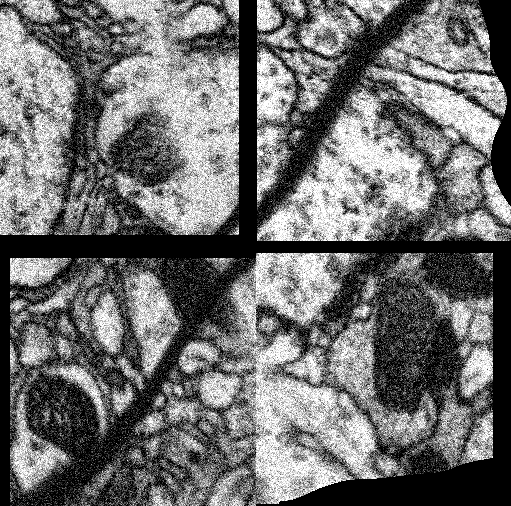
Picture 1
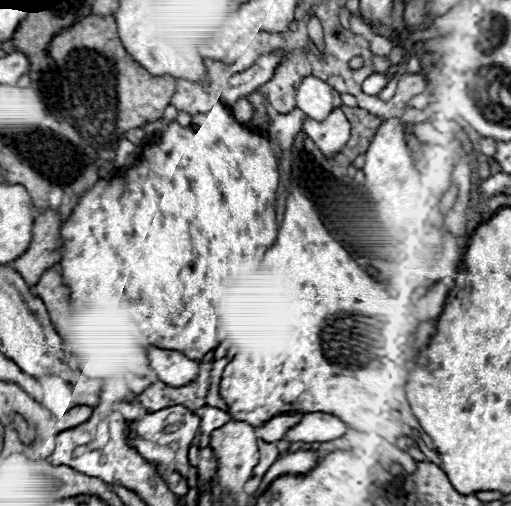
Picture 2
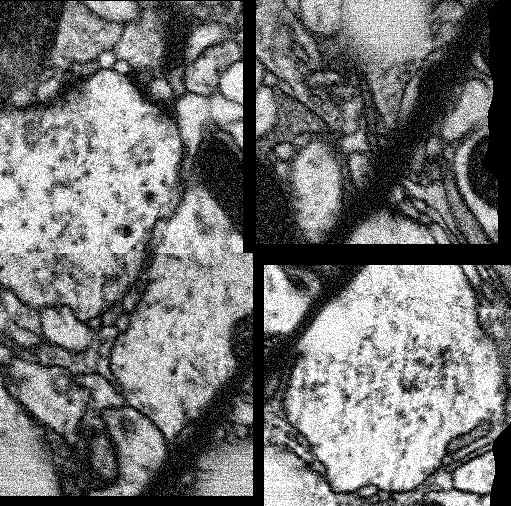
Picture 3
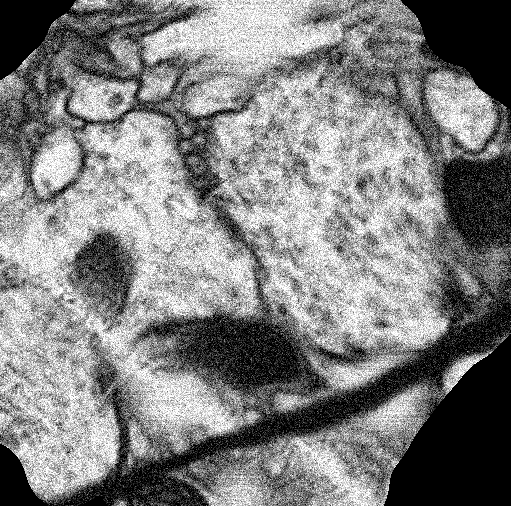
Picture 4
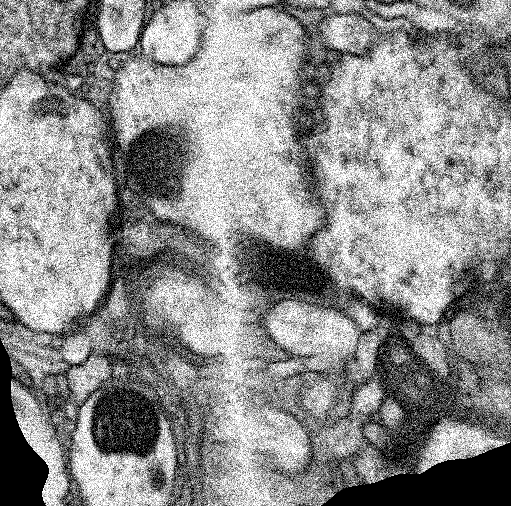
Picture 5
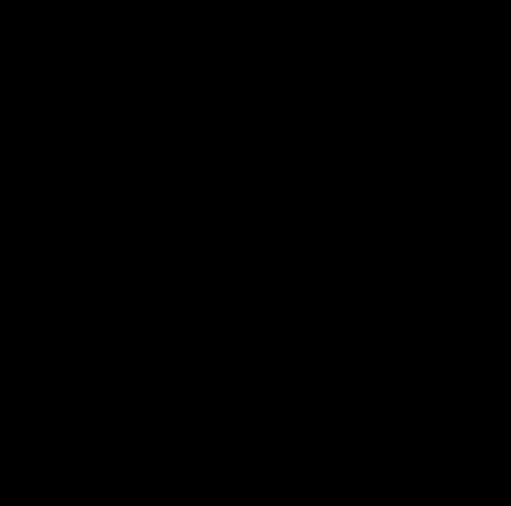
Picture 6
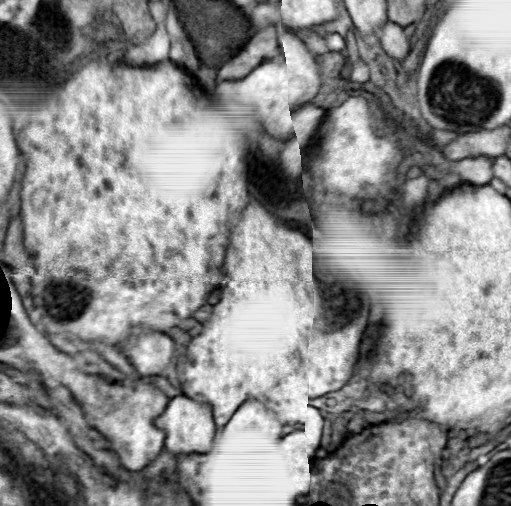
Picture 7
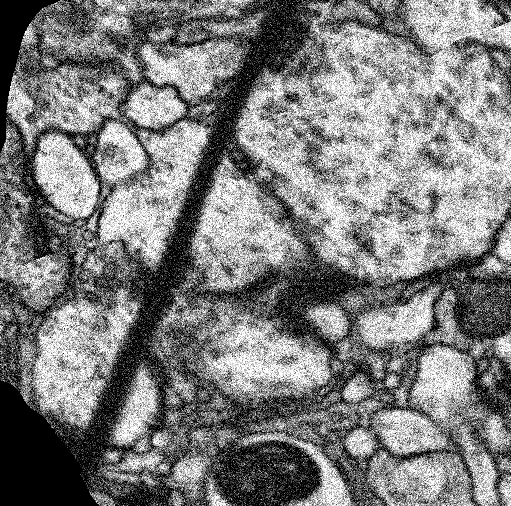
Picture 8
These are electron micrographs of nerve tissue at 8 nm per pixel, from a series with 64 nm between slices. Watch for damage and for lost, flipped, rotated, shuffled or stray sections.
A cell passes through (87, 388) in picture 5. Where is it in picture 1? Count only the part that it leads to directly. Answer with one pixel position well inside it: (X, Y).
(36, 343)

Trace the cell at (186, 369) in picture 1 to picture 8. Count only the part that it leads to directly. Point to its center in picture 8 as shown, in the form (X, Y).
(409, 322)

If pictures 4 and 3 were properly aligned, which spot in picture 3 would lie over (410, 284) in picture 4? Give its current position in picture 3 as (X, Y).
(80, 117)

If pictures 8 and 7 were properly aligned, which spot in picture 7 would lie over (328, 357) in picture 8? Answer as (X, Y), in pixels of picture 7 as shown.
(337, 107)

